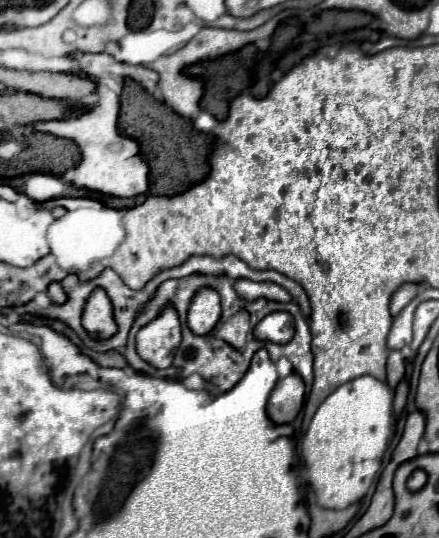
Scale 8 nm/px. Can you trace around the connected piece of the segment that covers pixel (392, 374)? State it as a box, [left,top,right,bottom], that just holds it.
[388,350,404,388]

